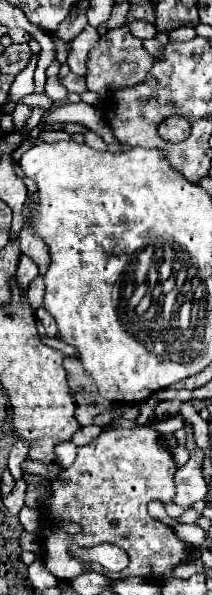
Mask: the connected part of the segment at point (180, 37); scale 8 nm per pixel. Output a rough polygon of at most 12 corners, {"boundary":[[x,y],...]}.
{"boundary":[[178,27],[168,33],[170,41],[192,39],[194,27]]}

